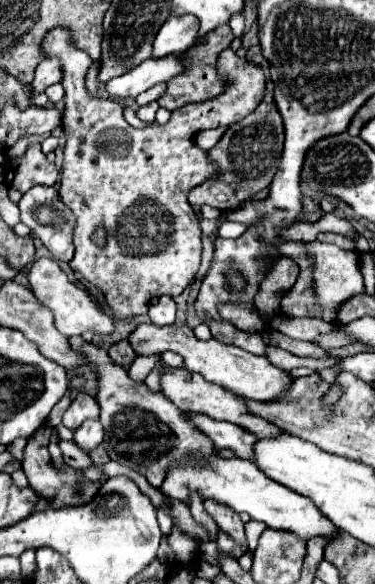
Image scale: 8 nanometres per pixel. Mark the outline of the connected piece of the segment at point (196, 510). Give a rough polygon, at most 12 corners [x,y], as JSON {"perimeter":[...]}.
{"perimeter":[[197,493],[190,496],[192,516],[208,529],[210,541],[217,540],[218,526],[203,508]]}

